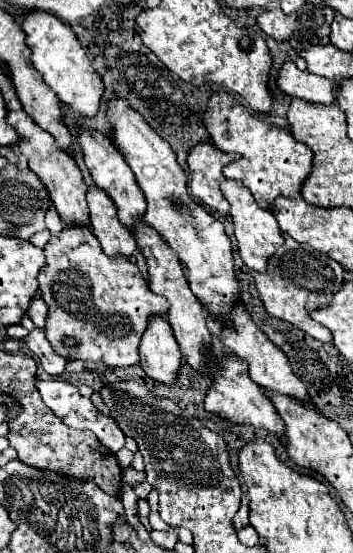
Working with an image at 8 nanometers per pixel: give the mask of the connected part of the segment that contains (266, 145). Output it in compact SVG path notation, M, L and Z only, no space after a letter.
M212 90L208 108L204 112L204 124L214 146L224 152L240 154L240 160L226 164L224 176L244 182L262 208L268 210L276 196L300 196L300 186L310 174L312 150L306 144L294 140L286 128L252 116L242 104L238 104L238 100L234 100L232 94L224 90Z

